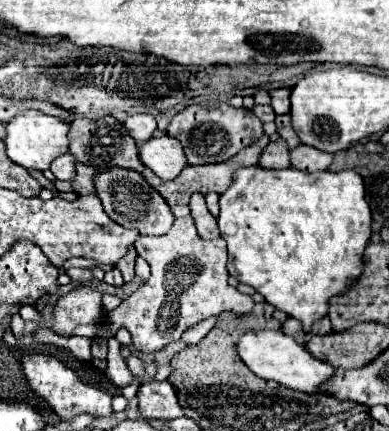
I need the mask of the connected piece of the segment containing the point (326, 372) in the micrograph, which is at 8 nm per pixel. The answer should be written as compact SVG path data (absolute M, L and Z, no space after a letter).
M257 330L257 332L247 332L241 336L237 344L241 360L261 378L265 380L275 380L295 392L303 394L315 394L325 388L329 378L333 376L335 368L327 362L321 362L313 358L305 346L297 344L293 338L285 336L283 332L273 332L273 330Z

